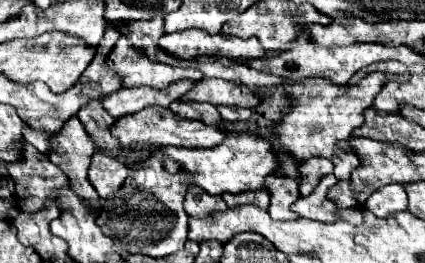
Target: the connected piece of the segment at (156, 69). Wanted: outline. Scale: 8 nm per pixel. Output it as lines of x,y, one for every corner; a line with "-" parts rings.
120,38
110,54
106,56
106,64
114,70
120,80
122,88
134,86
150,86
150,88
166,88
166,84
182,78
200,80
202,72
194,68
172,68
160,62
150,62
138,48
134,48
126,38

